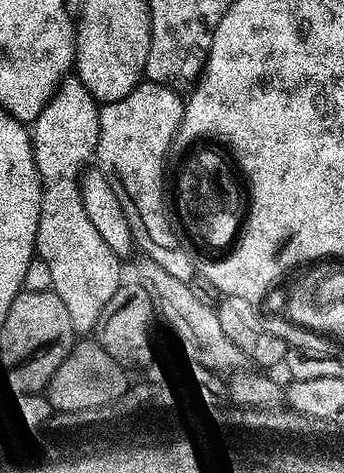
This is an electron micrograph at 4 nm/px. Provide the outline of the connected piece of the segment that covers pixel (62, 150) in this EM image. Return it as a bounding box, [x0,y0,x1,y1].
[29,75,121,335]

